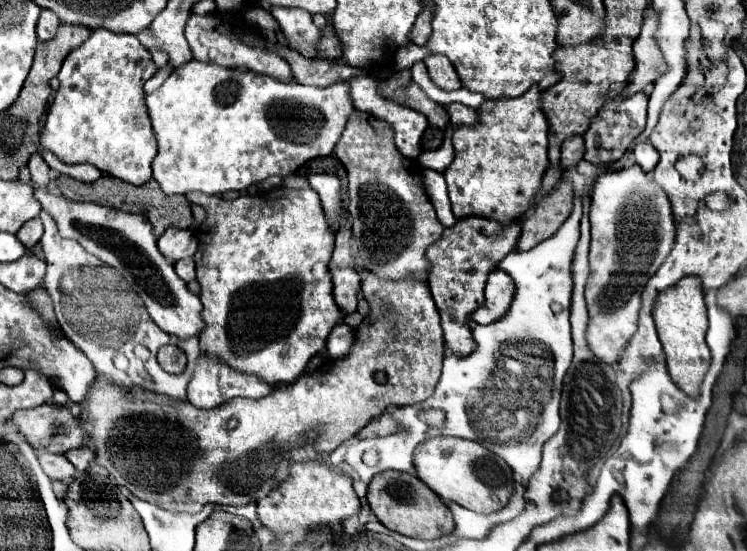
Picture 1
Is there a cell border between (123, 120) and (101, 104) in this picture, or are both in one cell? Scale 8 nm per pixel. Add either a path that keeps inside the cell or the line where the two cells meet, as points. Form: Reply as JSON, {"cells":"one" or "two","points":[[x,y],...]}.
{"cells":"one","points":[[100,118],[93,111]]}

